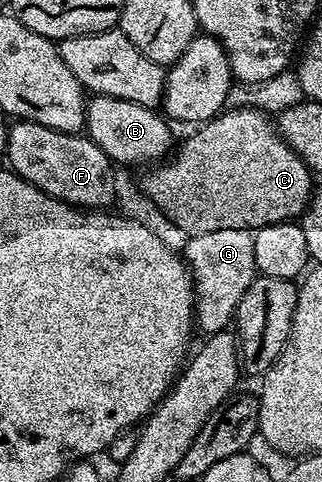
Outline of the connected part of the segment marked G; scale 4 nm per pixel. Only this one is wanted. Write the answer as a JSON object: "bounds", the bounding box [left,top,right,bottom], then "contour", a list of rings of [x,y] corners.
{"bounds":[183,229,259,337],"contour":[[[215,229],[215,233],[203,233],[194,235],[184,240],[185,251],[183,258],[189,264],[189,272],[193,274],[193,317],[198,332],[208,337],[219,331],[224,331],[234,322],[239,301],[243,301],[243,293],[251,285],[251,281],[257,278],[259,272],[255,265],[255,245],[253,244],[253,232],[243,229]]]}

